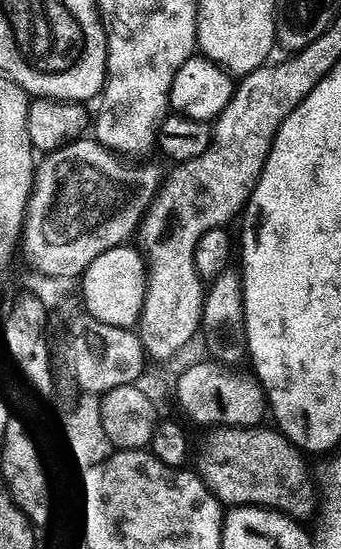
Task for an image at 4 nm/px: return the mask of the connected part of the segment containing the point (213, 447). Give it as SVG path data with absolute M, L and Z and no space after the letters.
M218 425L205 438L199 473L215 497L226 507L267 506L293 512L309 498L306 455L280 430L259 426Z

